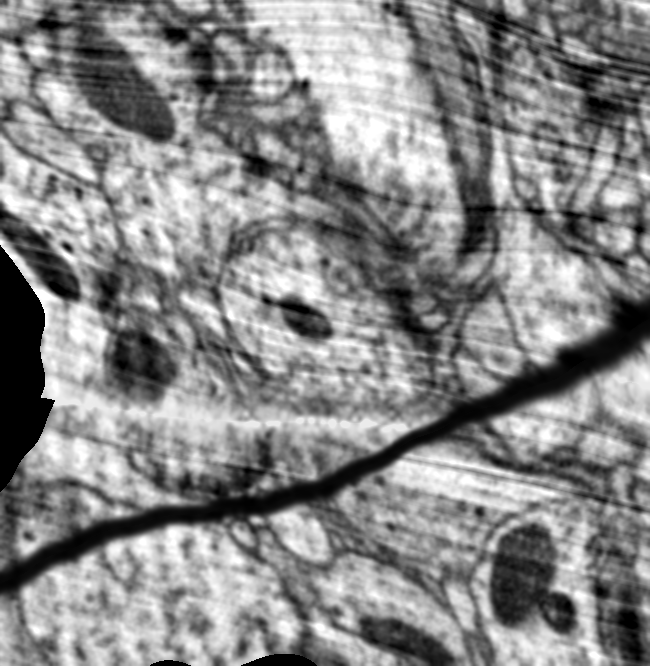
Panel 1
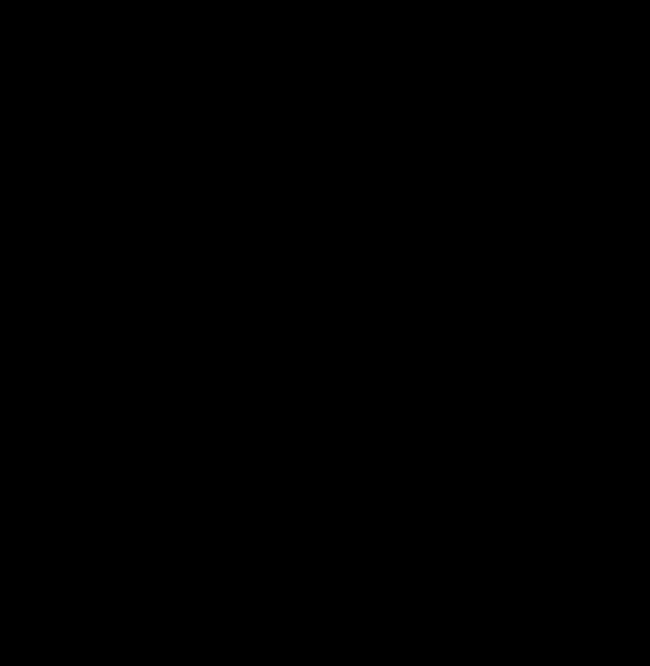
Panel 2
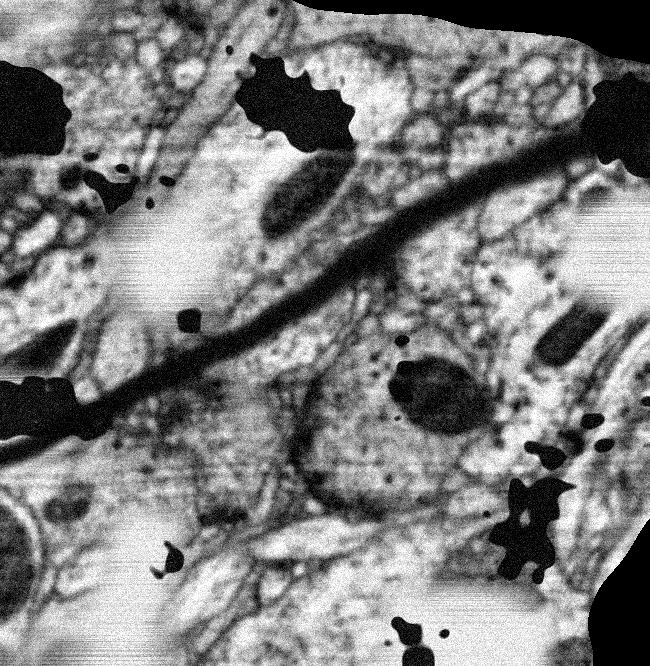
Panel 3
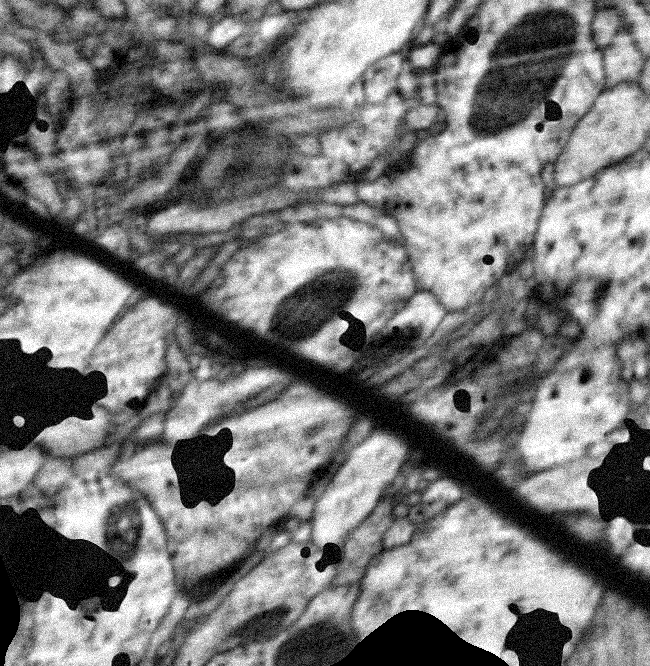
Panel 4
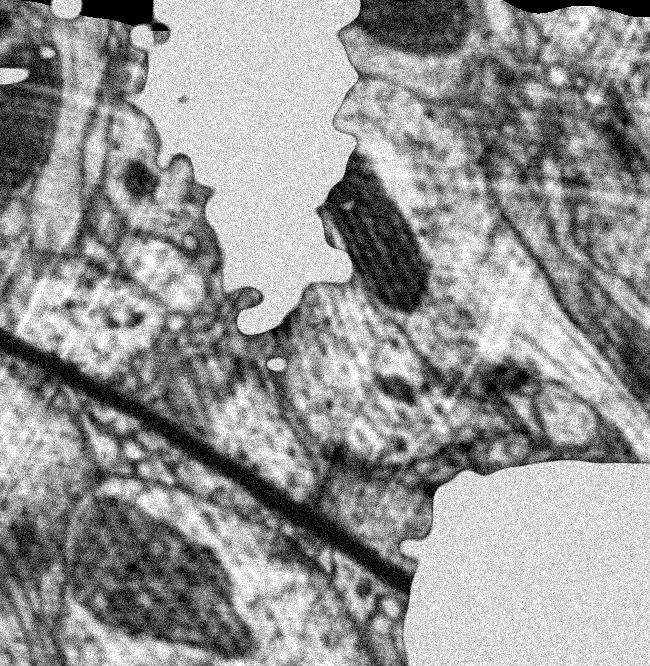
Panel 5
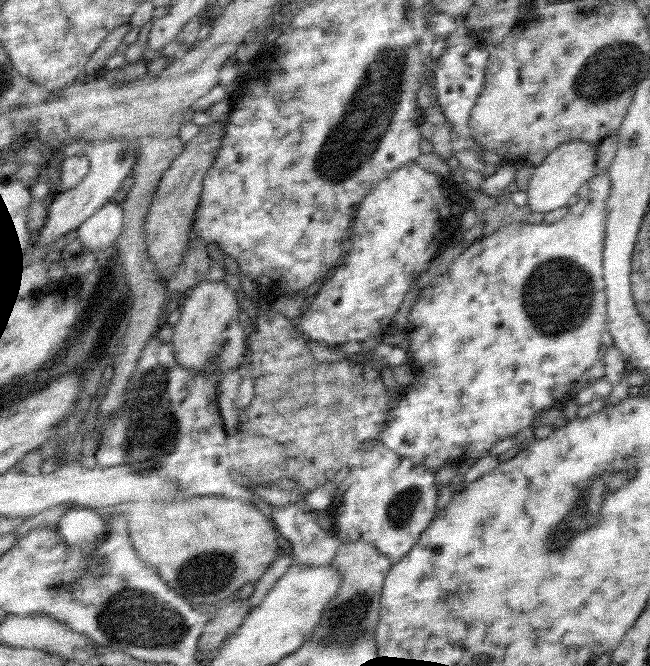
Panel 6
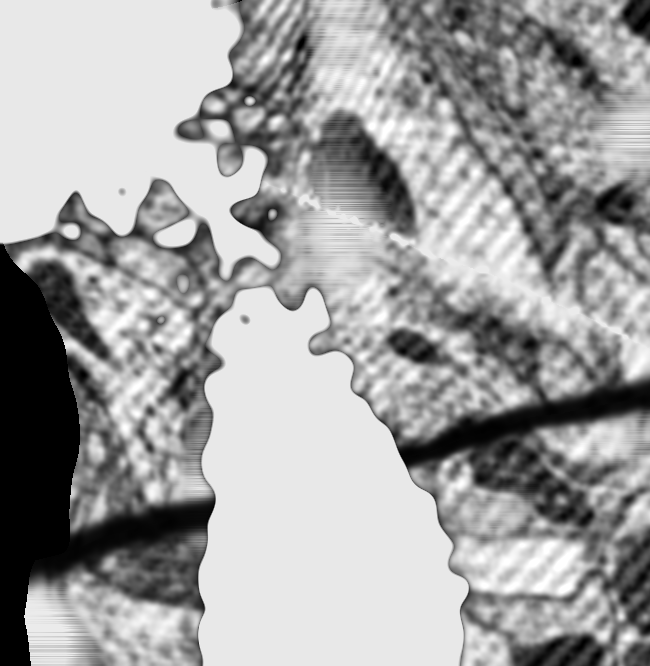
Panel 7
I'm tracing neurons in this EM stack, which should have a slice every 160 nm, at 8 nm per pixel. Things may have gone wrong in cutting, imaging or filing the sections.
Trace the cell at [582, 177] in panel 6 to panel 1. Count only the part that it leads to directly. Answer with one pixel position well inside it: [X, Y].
[36, 134]

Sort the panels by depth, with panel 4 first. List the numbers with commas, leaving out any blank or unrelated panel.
4, 1, 3, 7, 5, 6

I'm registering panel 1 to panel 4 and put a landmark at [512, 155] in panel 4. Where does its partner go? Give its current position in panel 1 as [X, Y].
[124, 150]

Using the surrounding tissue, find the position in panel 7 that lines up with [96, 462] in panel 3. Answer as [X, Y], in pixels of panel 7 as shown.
[535, 461]

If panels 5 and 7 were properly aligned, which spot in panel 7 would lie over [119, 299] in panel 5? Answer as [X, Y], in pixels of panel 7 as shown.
[150, 304]

